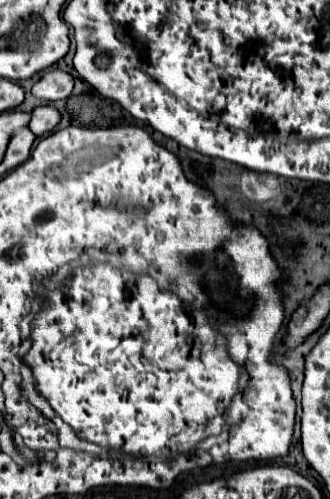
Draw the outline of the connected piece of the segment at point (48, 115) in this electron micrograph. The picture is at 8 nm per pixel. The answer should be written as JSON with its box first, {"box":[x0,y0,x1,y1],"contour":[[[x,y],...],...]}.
{"box":[29,106,61,136],"contour":[[[39,106],[33,110],[33,116],[31,116],[31,122],[29,122],[29,128],[37,134],[37,136],[45,136],[49,132],[55,130],[55,126],[59,124],[61,120],[61,114],[55,106]]]}

